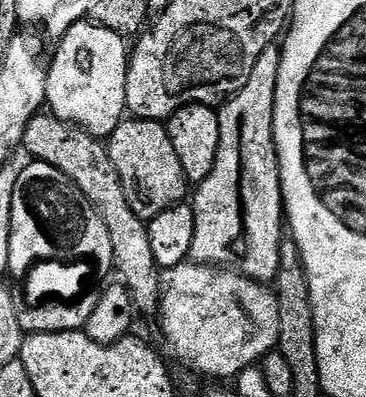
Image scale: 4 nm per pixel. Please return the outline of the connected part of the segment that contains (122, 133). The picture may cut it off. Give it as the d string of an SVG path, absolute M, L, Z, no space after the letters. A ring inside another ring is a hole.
M123 119L120 126L108 137L112 166L120 174L128 204L136 214L147 222L157 218L162 211L181 205L187 199L188 181L176 158L176 146L172 146L170 129L161 120Z

